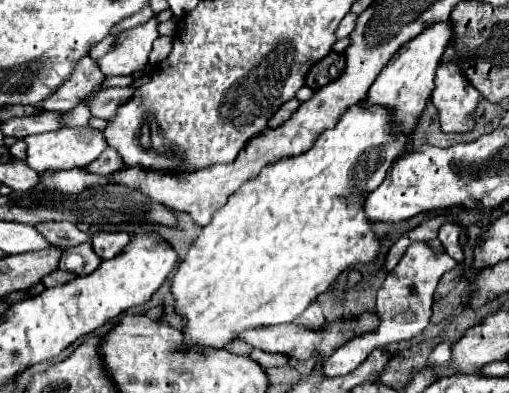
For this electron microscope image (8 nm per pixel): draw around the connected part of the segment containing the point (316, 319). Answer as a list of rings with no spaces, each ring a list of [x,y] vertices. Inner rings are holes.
[[[315,303],[315,305],[307,307],[307,311],[303,311],[303,315],[299,315],[299,317],[295,319],[295,323],[299,323],[299,325],[311,325],[311,327],[319,329],[319,327],[325,323],[325,317],[323,317],[319,305]]]

